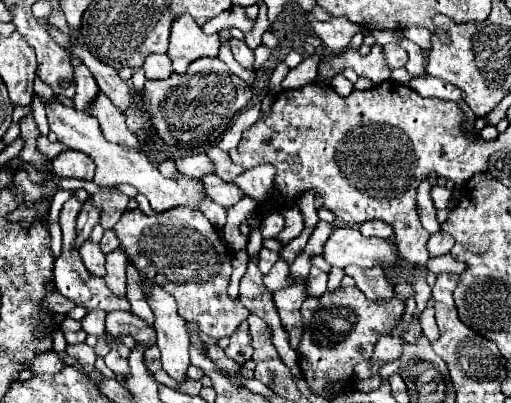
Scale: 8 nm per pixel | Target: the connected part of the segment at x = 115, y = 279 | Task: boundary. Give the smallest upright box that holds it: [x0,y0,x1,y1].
[106,249,126,295]

